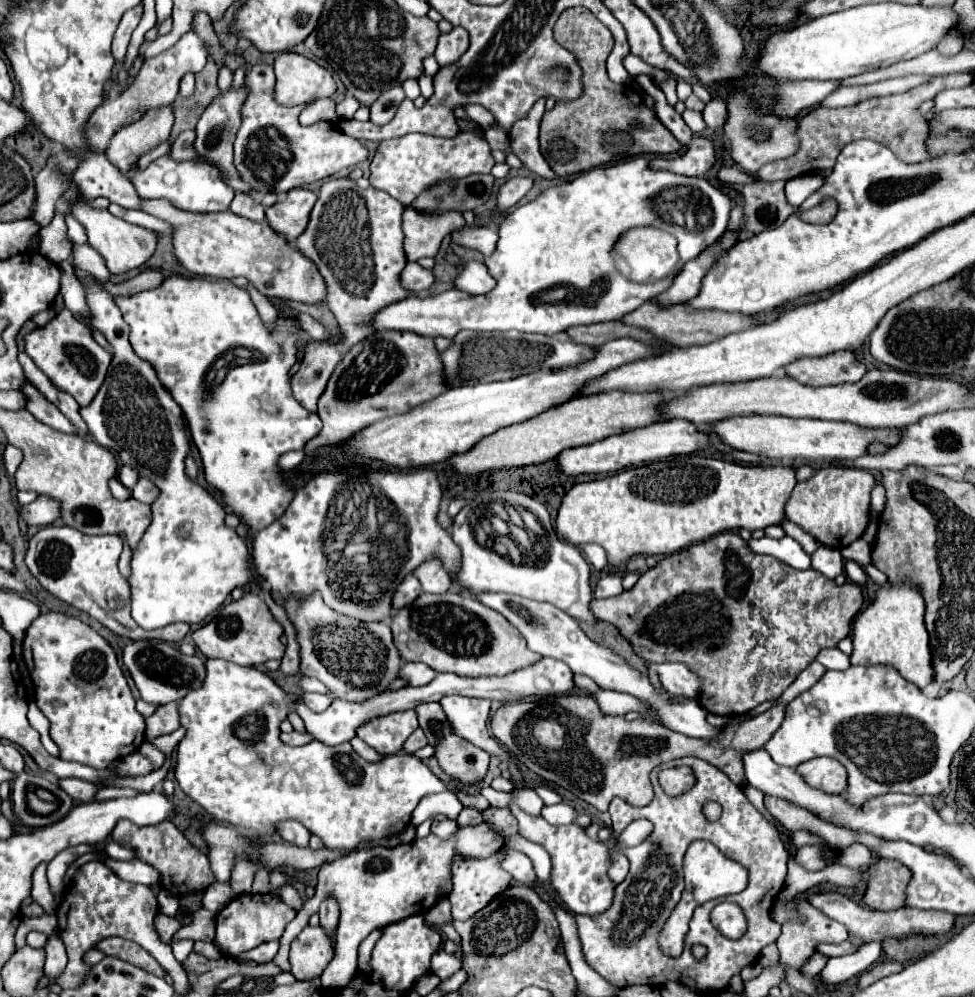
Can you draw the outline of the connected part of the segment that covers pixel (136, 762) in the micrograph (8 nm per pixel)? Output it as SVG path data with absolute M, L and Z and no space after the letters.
M134 752L118 766L118 772L130 774L130 776L140 776L140 774L152 772L152 764L146 758L142 758L138 752Z

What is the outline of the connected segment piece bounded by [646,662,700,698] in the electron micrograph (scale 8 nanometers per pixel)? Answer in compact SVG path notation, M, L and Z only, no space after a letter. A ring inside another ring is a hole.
M680 662L674 664L646 664L648 670L654 670L662 682L662 686L670 694L684 694L688 698L698 698L700 680Z

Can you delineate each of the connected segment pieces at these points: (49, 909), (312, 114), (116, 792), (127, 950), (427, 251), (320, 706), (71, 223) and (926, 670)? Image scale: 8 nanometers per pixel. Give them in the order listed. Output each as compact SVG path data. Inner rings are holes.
M38 864L38 868L34 870L32 874L32 894L30 898L40 904L44 908L46 914L56 914L56 902L54 902L54 896L48 888L48 882L46 882L46 864Z
M322 98L318 102L312 102L300 114L300 124L304 124L304 126L314 124L318 120L326 120L326 122L338 120L338 116L334 112L334 100L332 98Z
M100 787L94 800L109 800L119 797L134 797L142 792L132 790L130 788L117 788L117 787Z
M106 938L102 940L102 944L96 946L100 952L104 952L106 956L116 956L120 960L128 960L130 964L136 964L144 970L148 970L150 974L156 974L160 978L166 978L168 972L154 960L152 954L148 954L142 946L134 944L132 940L124 940L124 938Z
M412 206L404 208L404 248L406 258L416 262L422 256L436 256L440 242L444 236L452 232L452 228L462 228L464 218L450 210L450 212L420 212Z
M302 694L302 702L314 712L324 712L332 700L324 694Z
M66 215L66 226L68 237L76 244L86 244L88 242L85 228L83 225L73 216Z
M900 580L894 584L880 586L876 590L874 602L854 618L852 634L852 664L890 664L918 688L924 688L932 682L934 674L930 668L928 632L924 626L924 598L914 582Z

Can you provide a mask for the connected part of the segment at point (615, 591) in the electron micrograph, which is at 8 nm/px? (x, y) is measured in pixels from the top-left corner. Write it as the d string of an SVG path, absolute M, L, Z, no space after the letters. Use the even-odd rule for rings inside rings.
M610 574L610 576L604 576L596 582L594 598L612 598L612 596L618 596L622 592L624 592L622 590L622 578L616 574Z

